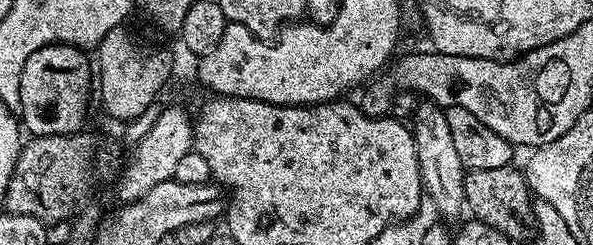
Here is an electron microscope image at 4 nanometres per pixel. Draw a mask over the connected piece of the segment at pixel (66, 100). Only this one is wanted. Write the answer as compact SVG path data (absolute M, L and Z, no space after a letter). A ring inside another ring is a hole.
M56 43L36 50L32 54L32 58L28 58L28 62L24 62L24 70L18 79L18 93L20 94L20 120L27 133L33 134L34 136L68 136L83 131L82 123L86 120L86 87L92 84L92 68L91 65L90 68L86 65L86 56L87 53L75 45Z

